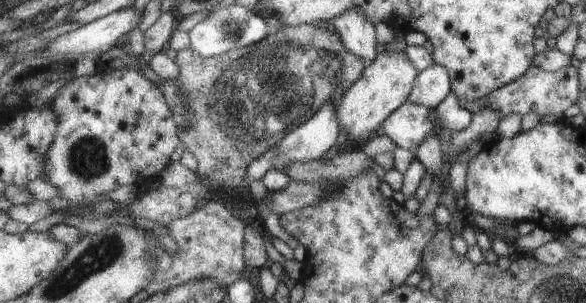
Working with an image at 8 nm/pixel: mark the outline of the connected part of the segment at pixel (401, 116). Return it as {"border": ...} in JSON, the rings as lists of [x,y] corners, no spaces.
{"border":[[[406,100],[383,120],[379,133],[388,136],[396,147],[413,151],[428,133],[438,137],[442,130],[433,123],[433,109]]]}

